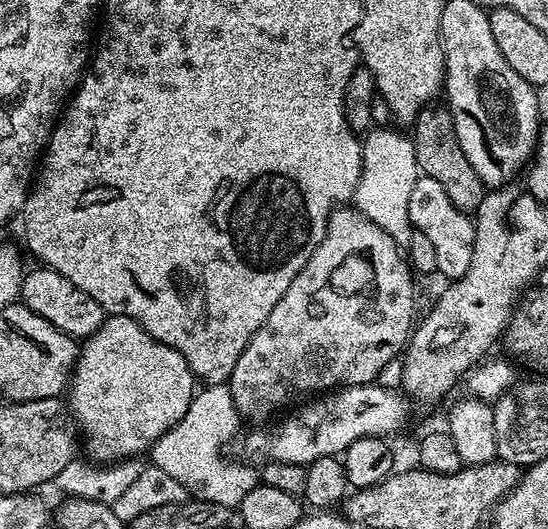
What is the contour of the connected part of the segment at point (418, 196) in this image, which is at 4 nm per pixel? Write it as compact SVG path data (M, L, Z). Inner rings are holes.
M419 175L416 179L416 187L412 187L408 215L411 226L432 242L432 248L436 250L438 273L446 276L446 279L462 277L468 271L468 265L472 263L474 223L471 214L467 210L458 209L456 203L452 203L452 199L448 199L444 187L440 187L440 183L436 183L436 179Z

